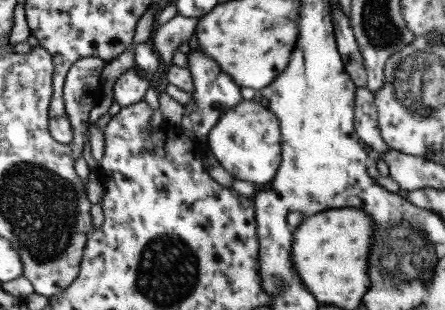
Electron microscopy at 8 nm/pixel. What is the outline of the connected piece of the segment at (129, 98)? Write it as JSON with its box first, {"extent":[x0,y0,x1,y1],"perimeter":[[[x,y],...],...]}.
{"extent":[113,65,150,108],"perimeter":[[[134,65],[117,79],[113,99],[122,108],[144,101],[144,96],[150,88],[150,82],[142,78],[138,71],[139,69]]]}

